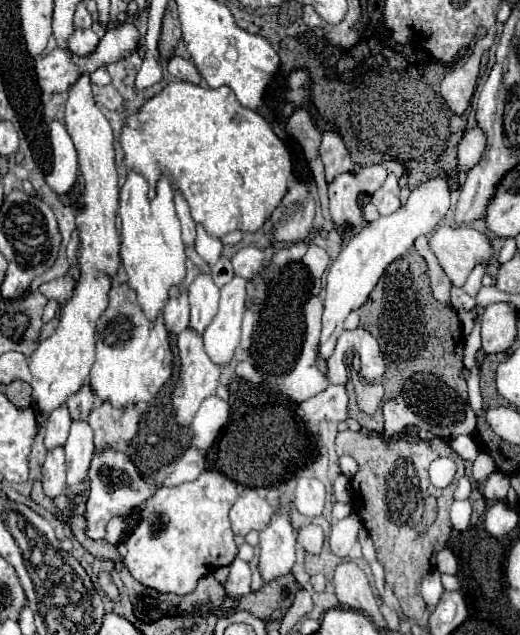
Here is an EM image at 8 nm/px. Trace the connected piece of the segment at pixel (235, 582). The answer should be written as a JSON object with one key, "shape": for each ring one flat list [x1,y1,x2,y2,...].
{"shape":[[236,558,230,566,230,574,228,574,228,580,224,584,226,592,228,592,228,598,224,600,224,608,222,612,224,614,232,614,232,600,236,596,244,596,250,592,250,576,252,576,252,570,250,570,250,564,246,560,240,560]]}

